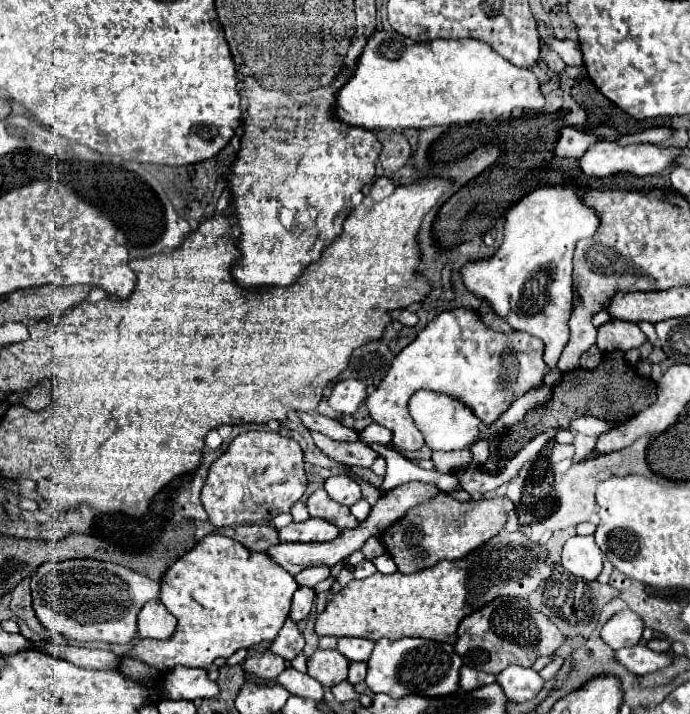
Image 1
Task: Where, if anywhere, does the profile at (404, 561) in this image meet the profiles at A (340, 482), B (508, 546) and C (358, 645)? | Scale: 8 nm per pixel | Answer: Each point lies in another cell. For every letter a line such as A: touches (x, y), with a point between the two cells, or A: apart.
A: apart
B: touches (446, 559)
C: apart

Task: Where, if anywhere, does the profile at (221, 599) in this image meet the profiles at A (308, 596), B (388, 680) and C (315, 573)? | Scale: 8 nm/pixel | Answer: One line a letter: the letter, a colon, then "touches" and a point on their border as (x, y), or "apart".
A: touches (291, 600)
B: apart
C: touches (296, 581)

